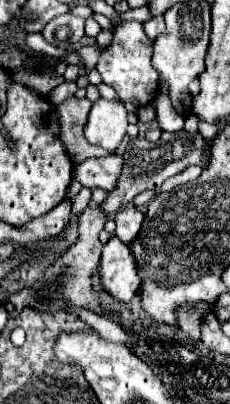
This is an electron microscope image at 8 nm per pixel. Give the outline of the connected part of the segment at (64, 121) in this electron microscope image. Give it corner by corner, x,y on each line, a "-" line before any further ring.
69,97
67,101
63,101
55,107
59,127
61,127
59,137
75,163
83,163
85,159
91,159
97,155
105,155
105,151
101,151
101,147
89,145
83,137
83,125
87,121
91,105
93,103
89,99
83,99
83,103
81,103
77,97

